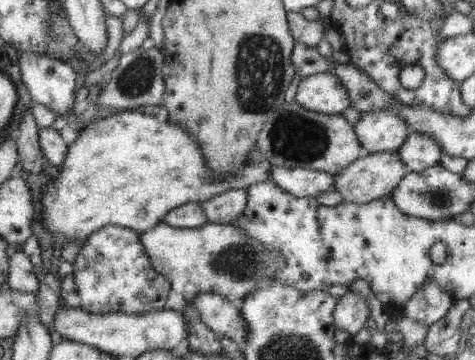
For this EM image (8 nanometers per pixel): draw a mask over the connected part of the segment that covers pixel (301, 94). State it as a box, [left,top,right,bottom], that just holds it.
[294,72,351,115]

